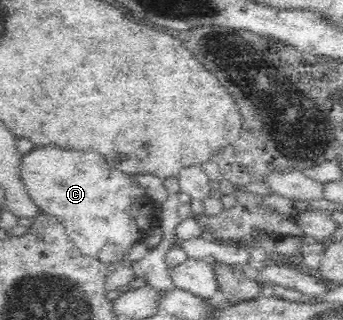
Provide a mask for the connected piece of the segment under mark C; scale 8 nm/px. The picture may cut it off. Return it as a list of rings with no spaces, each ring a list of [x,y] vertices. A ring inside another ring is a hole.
[[[38,148],[26,153],[21,158],[21,177],[30,197],[46,214],[56,216],[65,226],[69,237],[87,257],[98,259],[110,266],[112,262],[120,262],[128,258],[128,250],[138,240],[143,240],[144,232],[154,226],[160,226],[161,209],[146,194],[146,190],[125,171],[116,170],[98,152],[76,152],[76,150],[60,150],[60,148]]]

